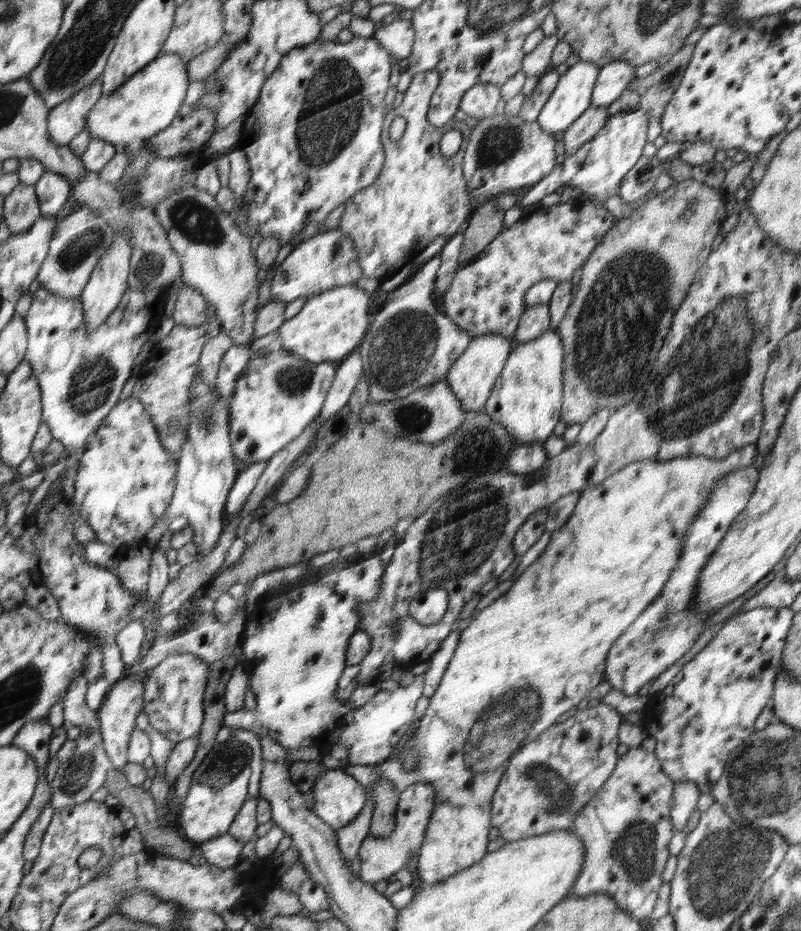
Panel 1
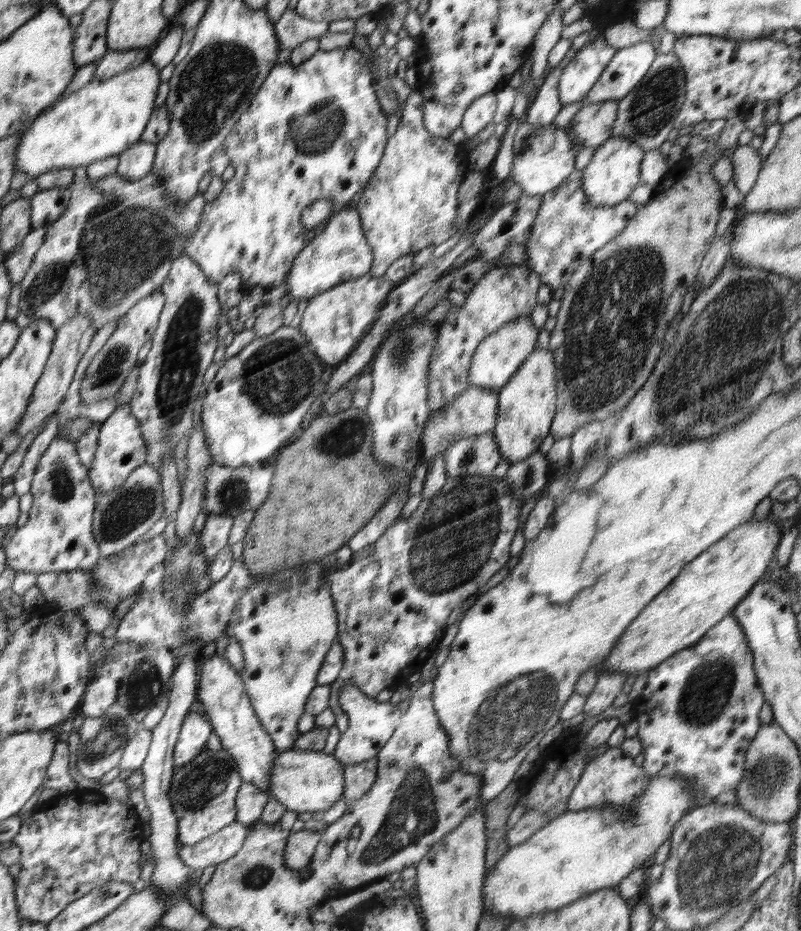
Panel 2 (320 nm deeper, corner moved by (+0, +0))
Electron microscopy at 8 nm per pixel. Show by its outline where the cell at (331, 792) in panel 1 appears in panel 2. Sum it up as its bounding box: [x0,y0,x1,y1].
[267,746,345,813]

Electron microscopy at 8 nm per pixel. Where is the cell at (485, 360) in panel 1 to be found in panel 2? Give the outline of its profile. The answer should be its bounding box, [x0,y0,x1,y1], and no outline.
[468,317,539,391]

